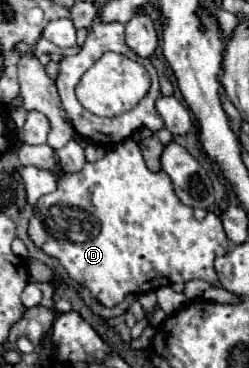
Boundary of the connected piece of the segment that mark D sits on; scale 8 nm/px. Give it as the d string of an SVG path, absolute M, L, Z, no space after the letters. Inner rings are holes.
M134 139L122 141L120 147L108 151L108 153L106 153L102 159L98 159L96 163L86 163L84 169L82 169L80 173L74 173L74 175L72 175L72 173L64 173L64 171L58 169L58 155L56 155L56 151L54 151L50 145L26 145L26 143L24 143L24 145L18 149L18 159L20 159L22 165L32 165L32 161L38 161L38 163L36 163L38 169L54 171L56 177L58 177L58 187L56 187L56 191L44 195L44 197L36 203L34 215L32 215L30 221L28 221L28 237L30 237L32 243L34 243L38 249L42 249L46 255L58 259L58 263L68 271L68 275L70 275L76 283L88 287L90 293L92 293L92 297L98 299L102 305L114 307L114 305L118 305L128 293L134 293L134 295L136 295L136 293L156 291L158 287L172 285L172 283L186 283L186 281L190 281L190 279L202 279L202 281L208 281L208 283L216 283L214 259L220 257L220 255L224 255L224 253L228 251L228 247L230 247L228 239L224 237L224 229L222 229L220 219L218 219L214 213L208 213L208 221L196 221L196 219L194 219L194 213L192 213L192 207L184 207L184 205L180 203L180 199L176 199L176 193L174 193L174 187L172 187L172 181L168 179L168 175L164 175L164 171L152 173L152 171L146 167L144 157L142 157L142 153L140 153L140 147L138 147L138 143L136 143Z

